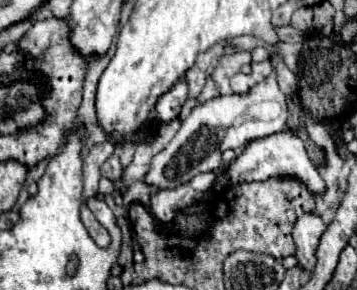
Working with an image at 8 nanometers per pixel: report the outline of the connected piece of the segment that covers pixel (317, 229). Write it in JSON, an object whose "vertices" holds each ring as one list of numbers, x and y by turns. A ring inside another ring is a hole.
{"vertices":[[313,212,303,214,295,222,295,228,293,228,293,240,295,240,295,246,297,246,295,258,305,272,313,272,313,268,315,268,315,262,317,262,315,250,317,250,319,238,325,232,325,228,327,226,323,224,323,220]]}

